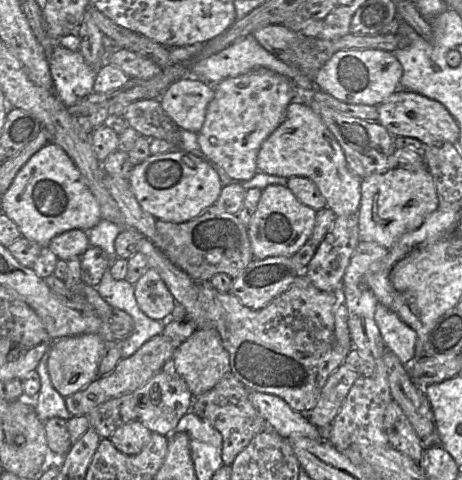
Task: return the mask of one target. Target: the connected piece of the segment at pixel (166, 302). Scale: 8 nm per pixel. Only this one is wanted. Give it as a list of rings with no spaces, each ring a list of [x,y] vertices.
[[[148,268],[134,288],[136,301],[148,317],[163,320],[171,315],[176,300],[156,270]]]

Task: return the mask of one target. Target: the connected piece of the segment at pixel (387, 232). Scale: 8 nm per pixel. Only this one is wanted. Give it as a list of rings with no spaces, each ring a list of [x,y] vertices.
[[[397,166],[386,172],[375,172],[361,178],[360,192],[361,202],[357,214],[359,241],[376,242],[387,249],[403,234],[418,229],[425,218],[439,207],[435,184],[427,167],[411,171]]]

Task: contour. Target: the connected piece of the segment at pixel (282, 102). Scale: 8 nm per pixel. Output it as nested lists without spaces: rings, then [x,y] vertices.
[[[261,68],[227,78],[214,85],[214,97],[209,103],[201,130],[197,133],[201,151],[210,163],[222,168],[233,181],[248,181],[258,171],[257,154],[262,142],[285,120],[287,106],[295,97],[295,87],[286,76]]]

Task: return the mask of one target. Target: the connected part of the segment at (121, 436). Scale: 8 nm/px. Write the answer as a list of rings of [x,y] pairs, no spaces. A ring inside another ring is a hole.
[[[140,421],[128,422],[109,437],[113,445],[126,455],[139,454],[151,439],[152,432]]]

